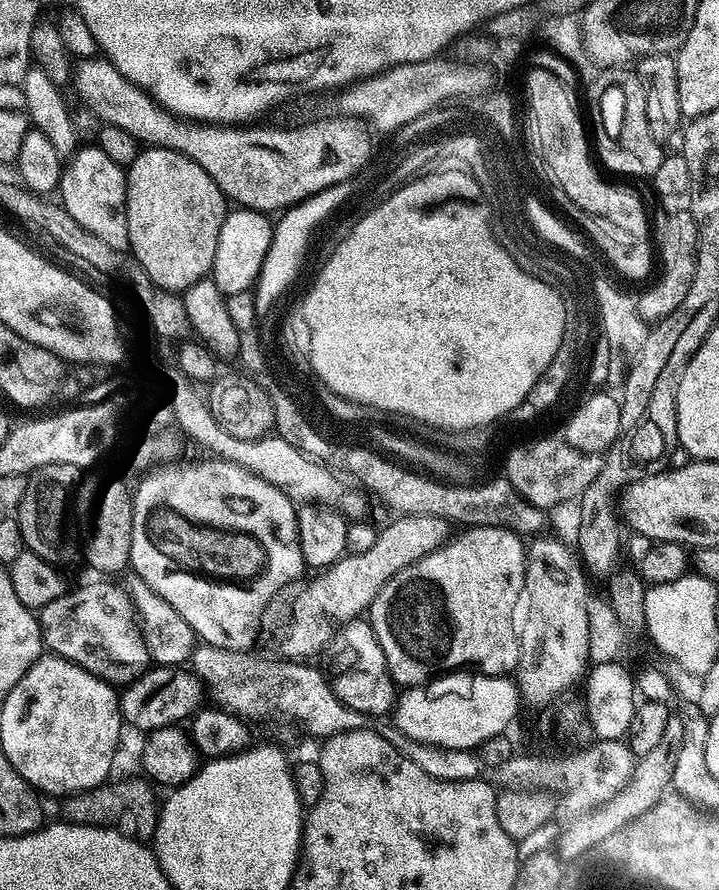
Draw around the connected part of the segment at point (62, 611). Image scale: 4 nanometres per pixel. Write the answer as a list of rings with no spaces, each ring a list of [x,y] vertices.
[[[96,578],[93,584],[84,584],[81,588],[65,591],[63,596],[54,598],[45,608],[39,609],[40,636],[45,649],[53,656],[61,656],[94,674],[99,680],[107,680],[113,686],[127,686],[149,667],[150,657],[140,637],[136,612],[128,595],[119,583],[107,584],[104,578]]]

